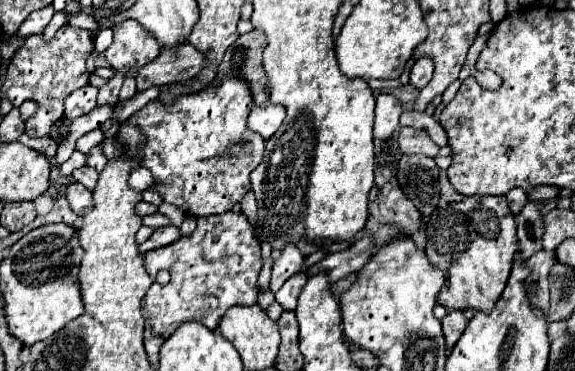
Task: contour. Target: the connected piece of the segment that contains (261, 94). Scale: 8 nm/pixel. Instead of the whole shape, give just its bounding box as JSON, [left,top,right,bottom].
[204,31,268,105]

